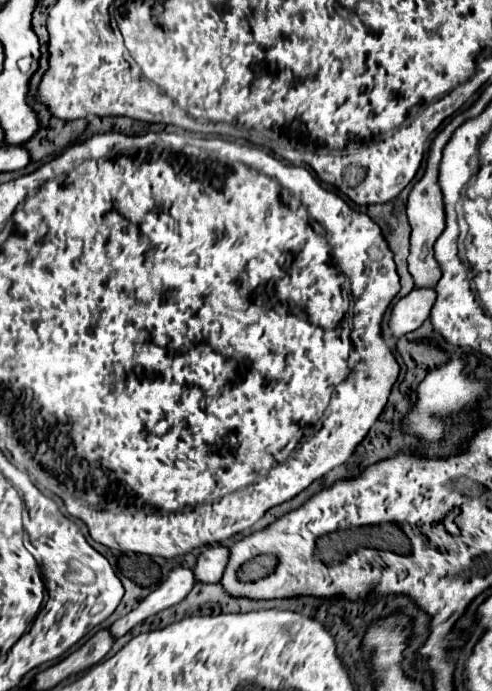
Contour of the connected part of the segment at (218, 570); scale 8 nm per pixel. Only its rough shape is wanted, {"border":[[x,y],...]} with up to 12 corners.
{"border":[[221,544],[201,552],[193,568],[199,582],[219,582],[229,548]]}

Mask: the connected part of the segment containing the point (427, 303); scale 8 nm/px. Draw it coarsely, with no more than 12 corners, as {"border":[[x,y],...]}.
{"border":[[413,288],[393,306],[393,338],[417,330],[429,318],[435,292]]}

